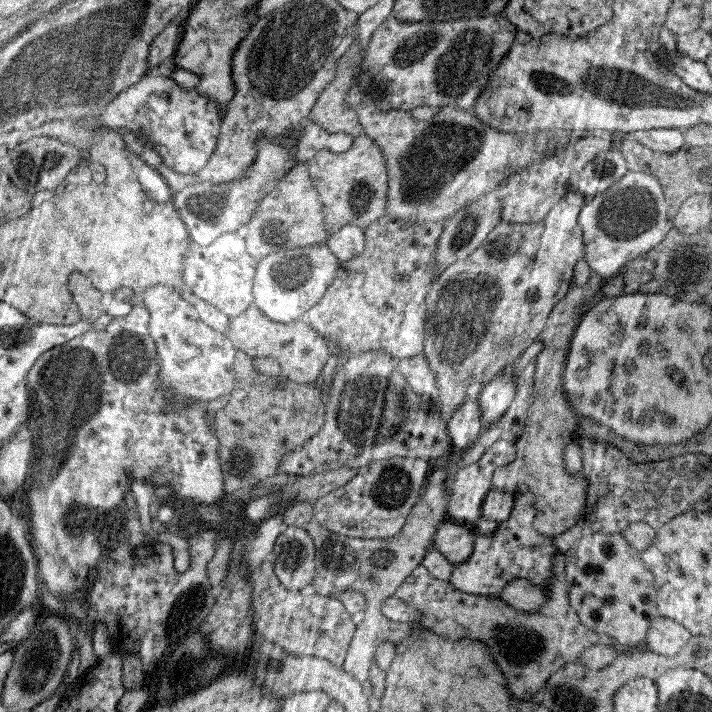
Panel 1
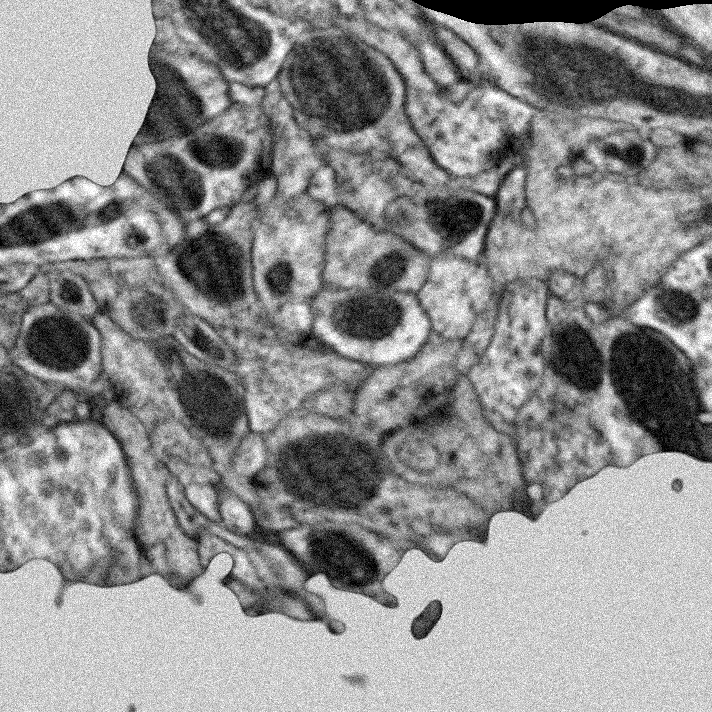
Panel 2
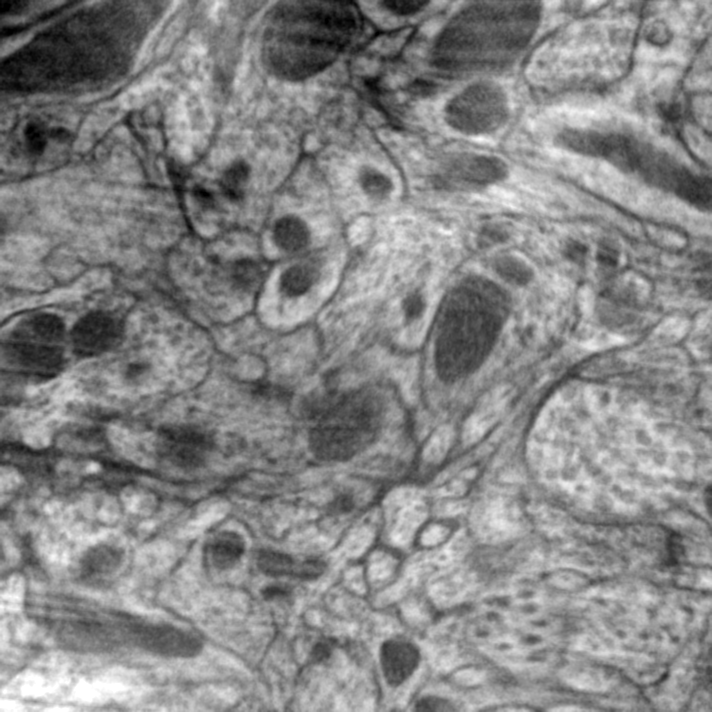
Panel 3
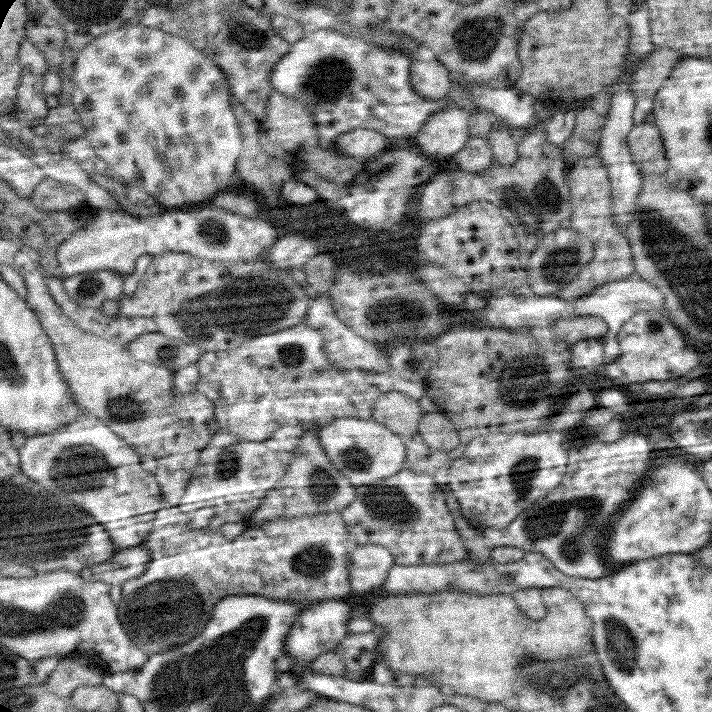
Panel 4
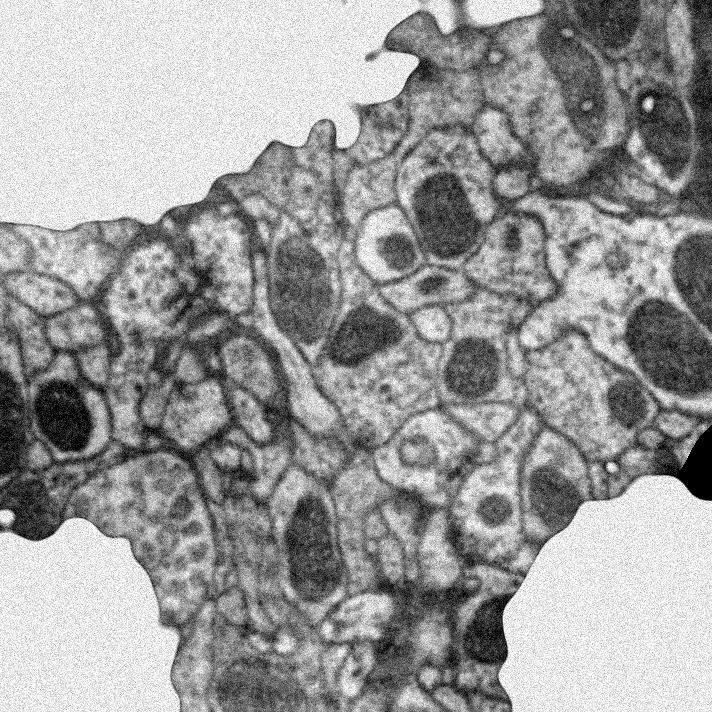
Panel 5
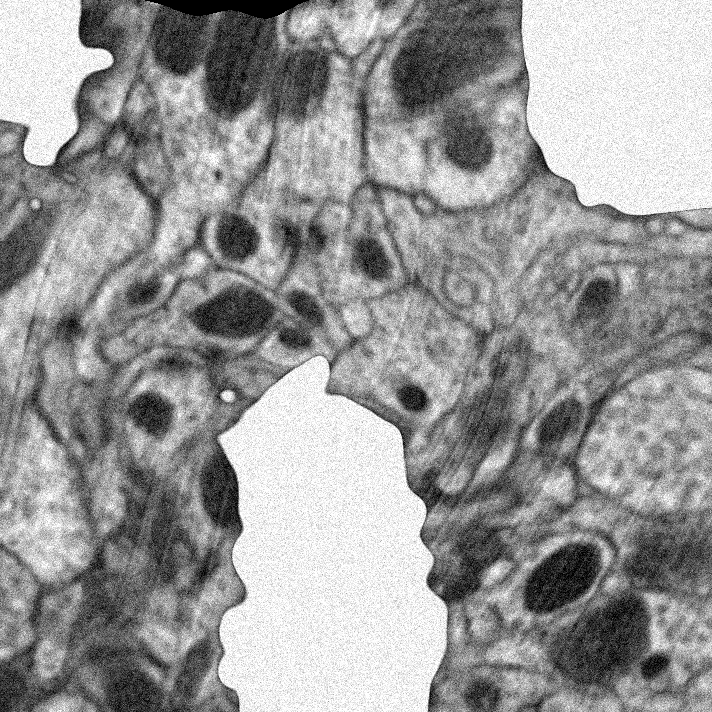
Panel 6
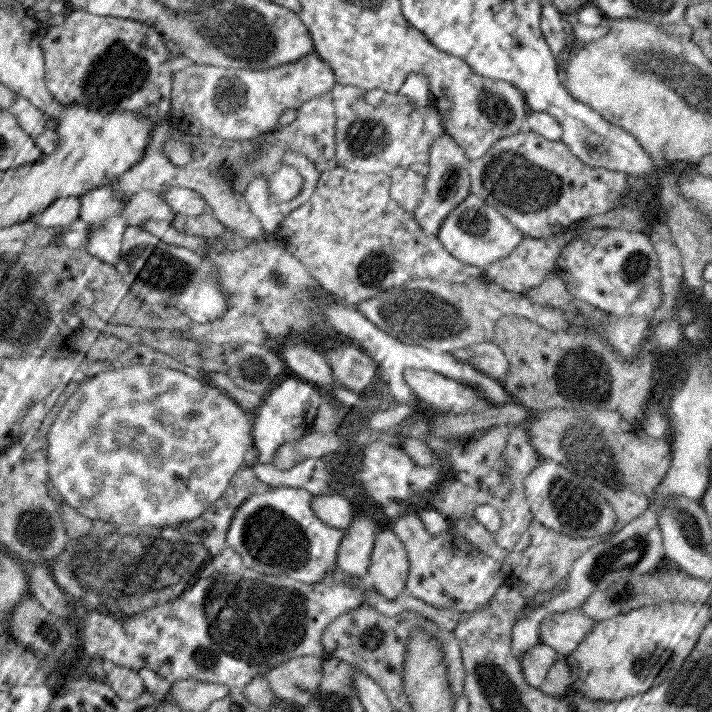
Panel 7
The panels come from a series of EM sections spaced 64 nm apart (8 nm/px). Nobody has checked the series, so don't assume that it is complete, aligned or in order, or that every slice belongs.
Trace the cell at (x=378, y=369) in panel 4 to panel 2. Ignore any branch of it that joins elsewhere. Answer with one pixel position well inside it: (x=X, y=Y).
(x=251, y=458)

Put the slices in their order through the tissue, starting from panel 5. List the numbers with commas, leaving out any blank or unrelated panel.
5, 7, 6, 4, 3, 1, 2

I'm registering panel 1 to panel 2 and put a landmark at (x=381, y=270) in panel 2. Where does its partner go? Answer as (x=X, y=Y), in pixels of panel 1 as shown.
(x=277, y=230)

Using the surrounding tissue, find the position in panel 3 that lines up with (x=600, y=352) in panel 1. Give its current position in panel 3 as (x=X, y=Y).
(x=562, y=423)

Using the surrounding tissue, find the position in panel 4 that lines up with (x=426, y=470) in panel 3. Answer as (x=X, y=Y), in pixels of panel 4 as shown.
(x=332, y=225)

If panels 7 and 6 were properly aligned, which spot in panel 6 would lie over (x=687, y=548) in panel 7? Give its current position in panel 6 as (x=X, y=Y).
(x=189, y=710)

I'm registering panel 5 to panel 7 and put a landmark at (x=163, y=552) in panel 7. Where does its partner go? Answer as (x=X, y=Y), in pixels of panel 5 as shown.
(x=37, y=521)

